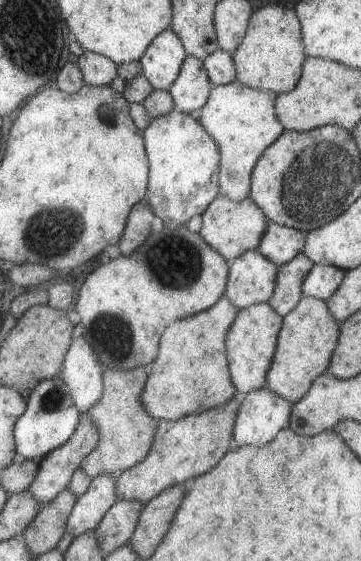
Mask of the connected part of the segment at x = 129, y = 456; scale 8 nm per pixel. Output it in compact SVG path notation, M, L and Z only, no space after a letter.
M143 366L131 370L107 368L104 372L103 398L88 410L100 430L98 447L82 464L89 476L95 478L107 473L119 475L149 456L160 428L160 420L145 410L143 392L147 378L143 374L147 374Z

